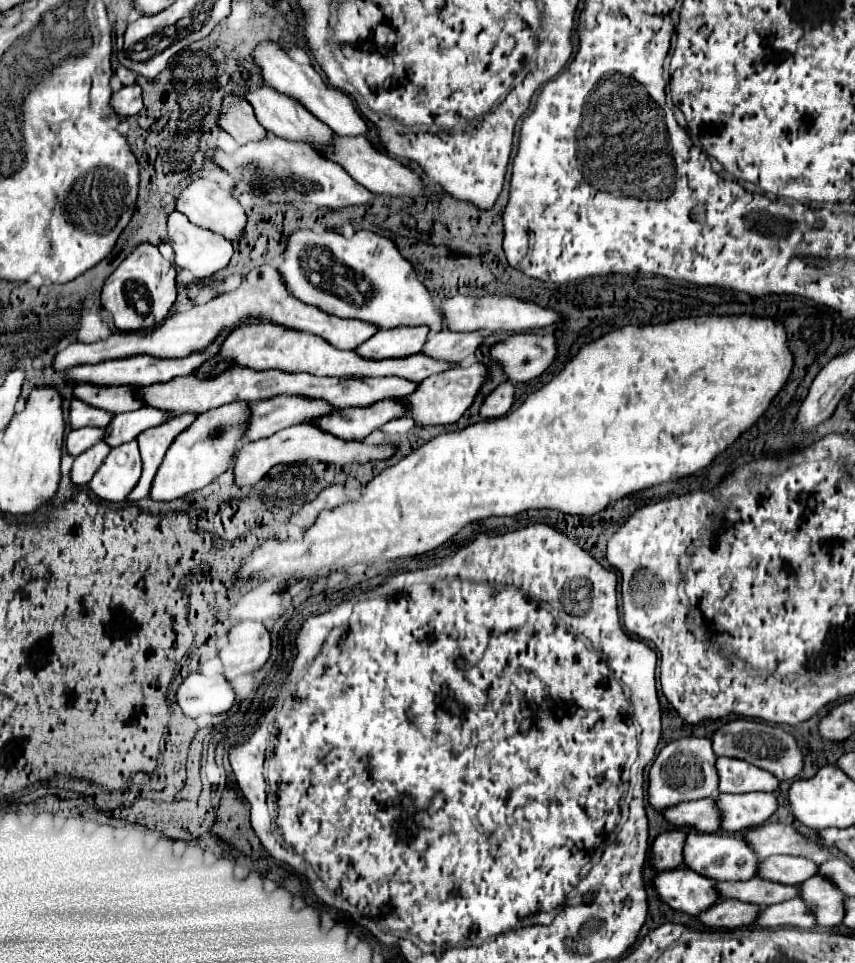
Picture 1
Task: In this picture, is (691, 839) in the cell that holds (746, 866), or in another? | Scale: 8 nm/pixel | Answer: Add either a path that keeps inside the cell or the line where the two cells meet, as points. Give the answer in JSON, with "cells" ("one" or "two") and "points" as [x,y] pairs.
{"cells":"one","points":[[747,866],[751,858]]}

